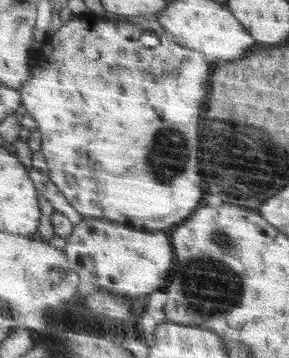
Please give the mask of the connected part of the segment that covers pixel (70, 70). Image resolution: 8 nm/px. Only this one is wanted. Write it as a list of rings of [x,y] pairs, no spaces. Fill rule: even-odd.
[[[149,18],[144,22],[141,22],[140,25],[134,25],[133,22],[126,21],[126,23],[122,23],[122,21],[108,21],[108,25],[112,27],[112,31],[108,33],[106,31],[106,37],[104,37],[104,31],[102,29],[98,29],[100,25],[98,23],[90,23],[85,21],[74,21],[73,19],[66,23],[65,26],[62,26],[58,33],[58,41],[60,41],[60,45],[58,43],[54,43],[54,37],[52,37],[52,42],[47,43],[47,45],[43,46],[42,49],[35,57],[35,65],[37,69],[34,69],[34,75],[31,80],[28,80],[26,84],[22,86],[21,92],[23,93],[23,105],[28,109],[28,113],[32,114],[38,123],[40,124],[40,131],[42,133],[42,151],[43,155],[46,157],[47,165],[49,166],[51,180],[54,181],[57,187],[61,190],[61,192],[65,195],[65,197],[69,200],[69,203],[84,217],[97,217],[100,219],[108,219],[112,221],[117,221],[120,223],[130,223],[130,225],[136,225],[136,227],[140,227],[140,229],[152,229],[152,231],[166,231],[166,229],[170,229],[170,227],[176,227],[176,225],[180,225],[180,223],[184,223],[188,217],[192,217],[194,215],[194,211],[200,207],[200,203],[202,203],[202,199],[204,199],[204,187],[202,187],[202,167],[200,167],[200,123],[202,123],[202,113],[206,111],[204,107],[206,107],[206,101],[208,101],[208,93],[210,93],[210,79],[212,79],[212,65],[210,65],[210,61],[208,61],[208,57],[205,53],[198,51],[196,49],[192,49],[186,45],[182,45],[178,43],[174,36],[170,36],[168,30],[159,22],[157,18]],[[146,33],[154,33],[156,34],[161,43],[156,47],[145,47],[140,41],[140,37]],[[102,43],[116,43],[118,45],[118,49],[120,51],[72,51],[72,49],[64,49],[64,45],[66,47],[74,47],[74,49],[82,49],[82,47],[98,47],[98,45],[102,45]]]

